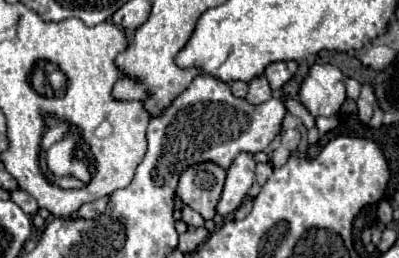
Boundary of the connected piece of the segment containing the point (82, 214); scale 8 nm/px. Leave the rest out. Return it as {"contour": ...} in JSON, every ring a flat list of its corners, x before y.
{"contour":[[100,198,100,200,88,202,78,210,78,218,96,218,96,216,100,216,104,212,106,204,108,204,108,198]]}

